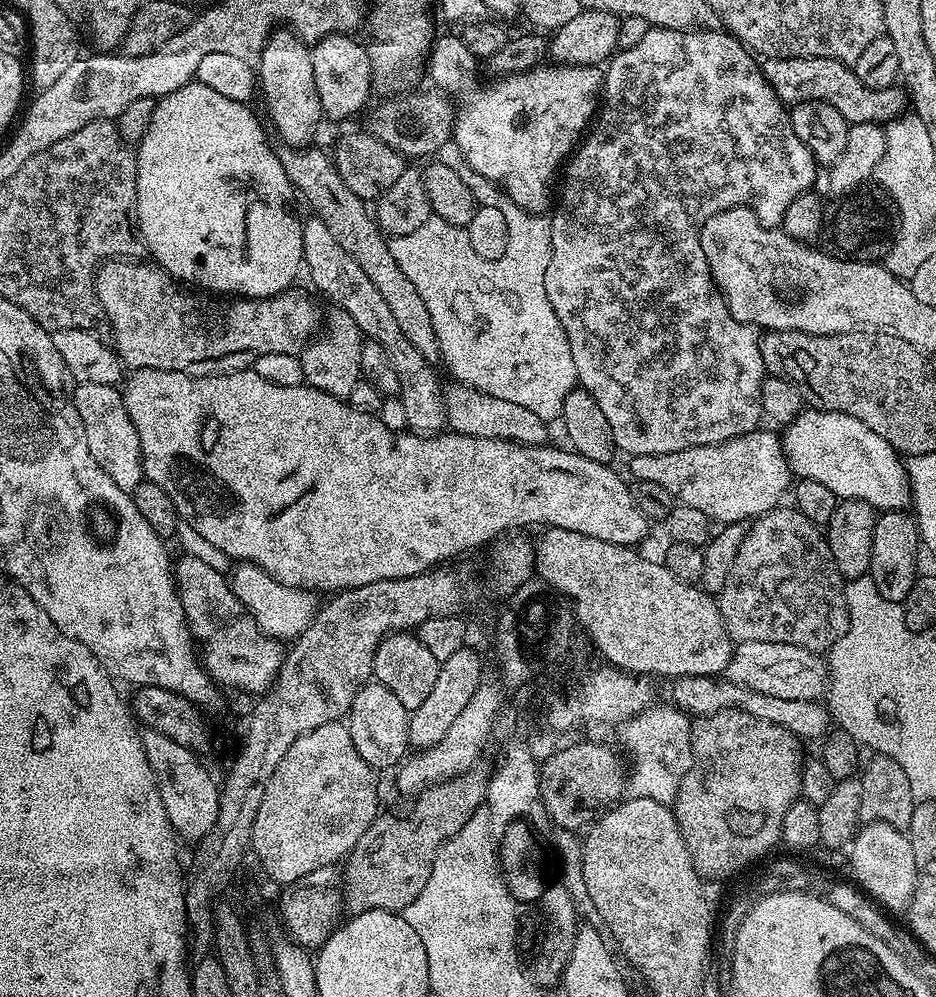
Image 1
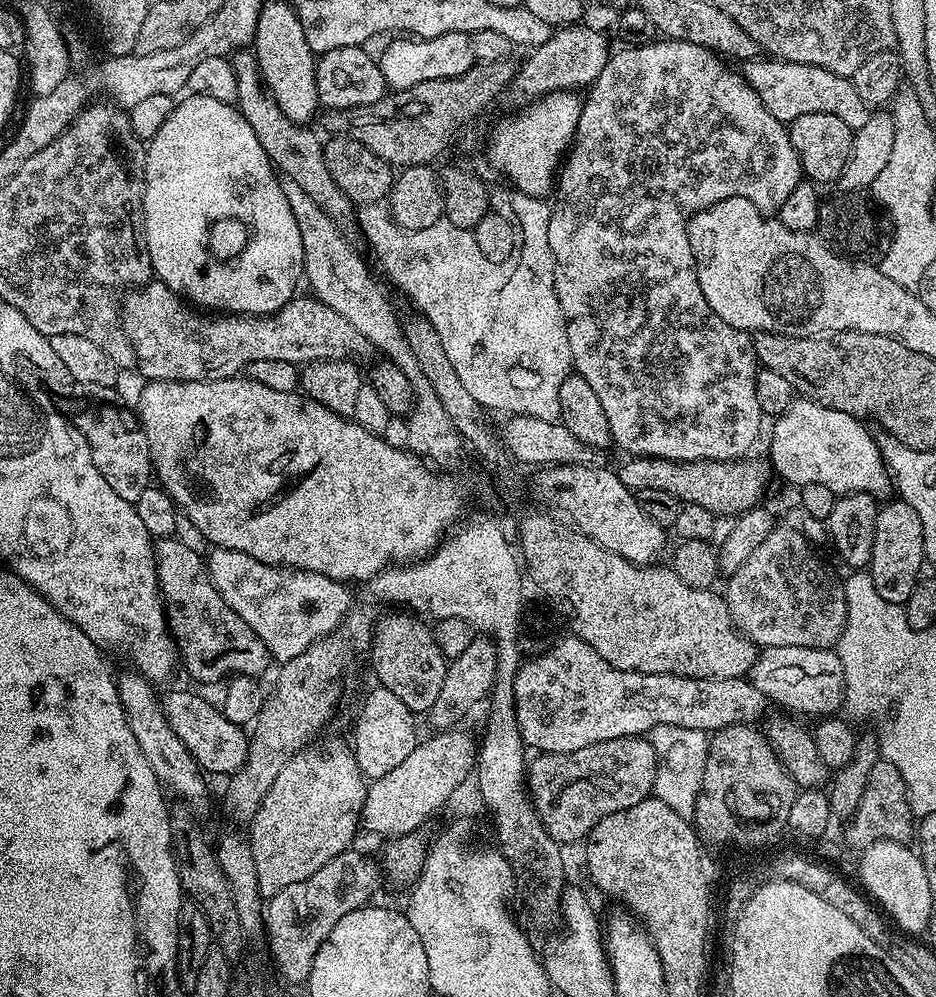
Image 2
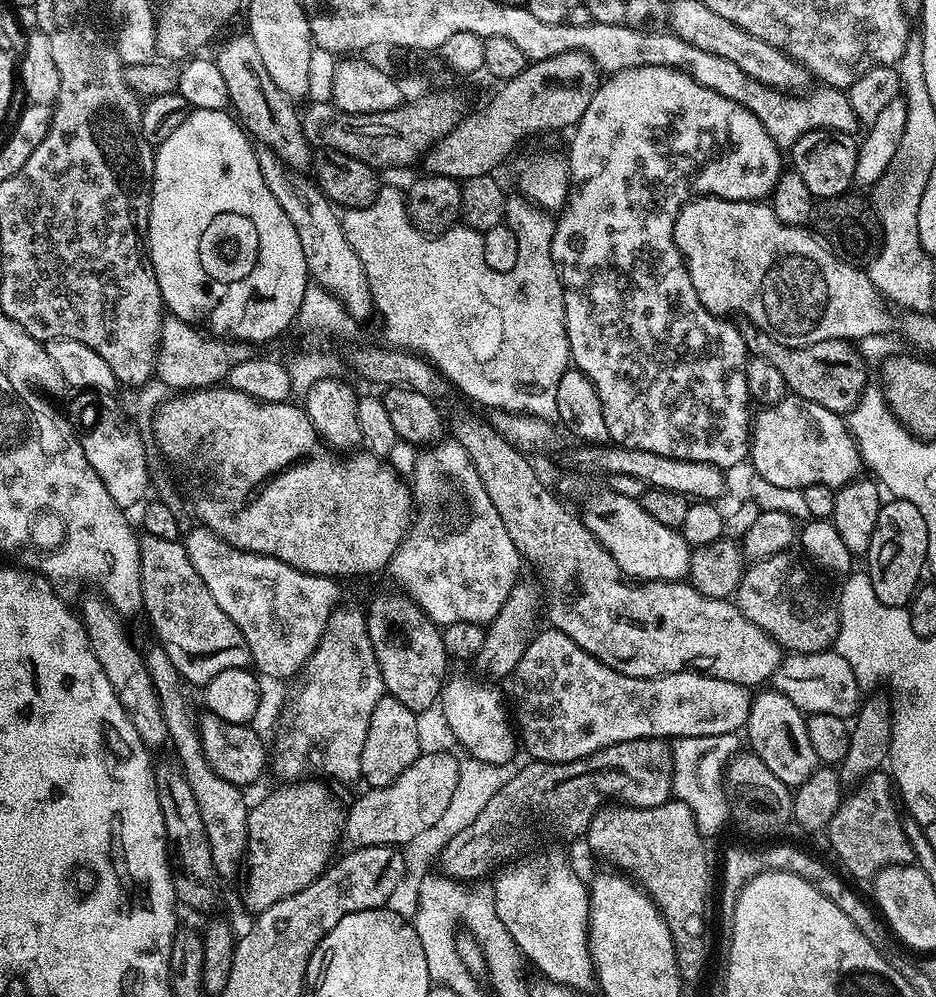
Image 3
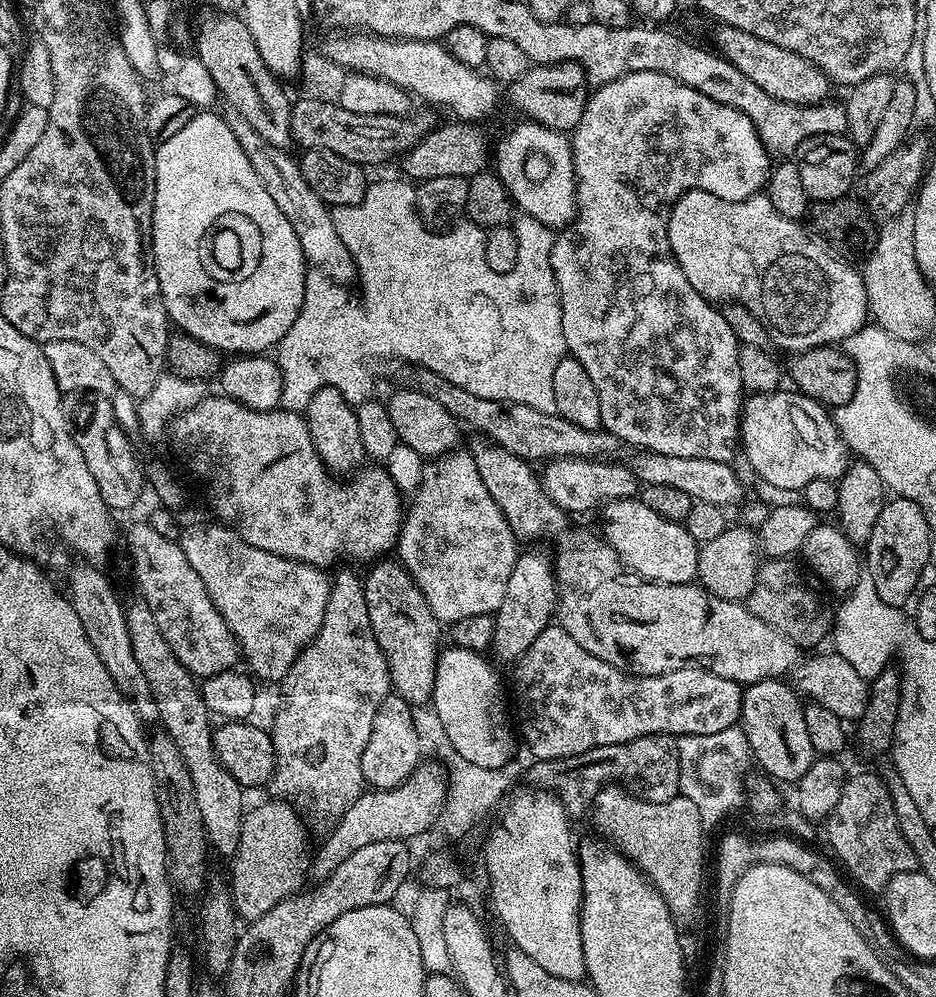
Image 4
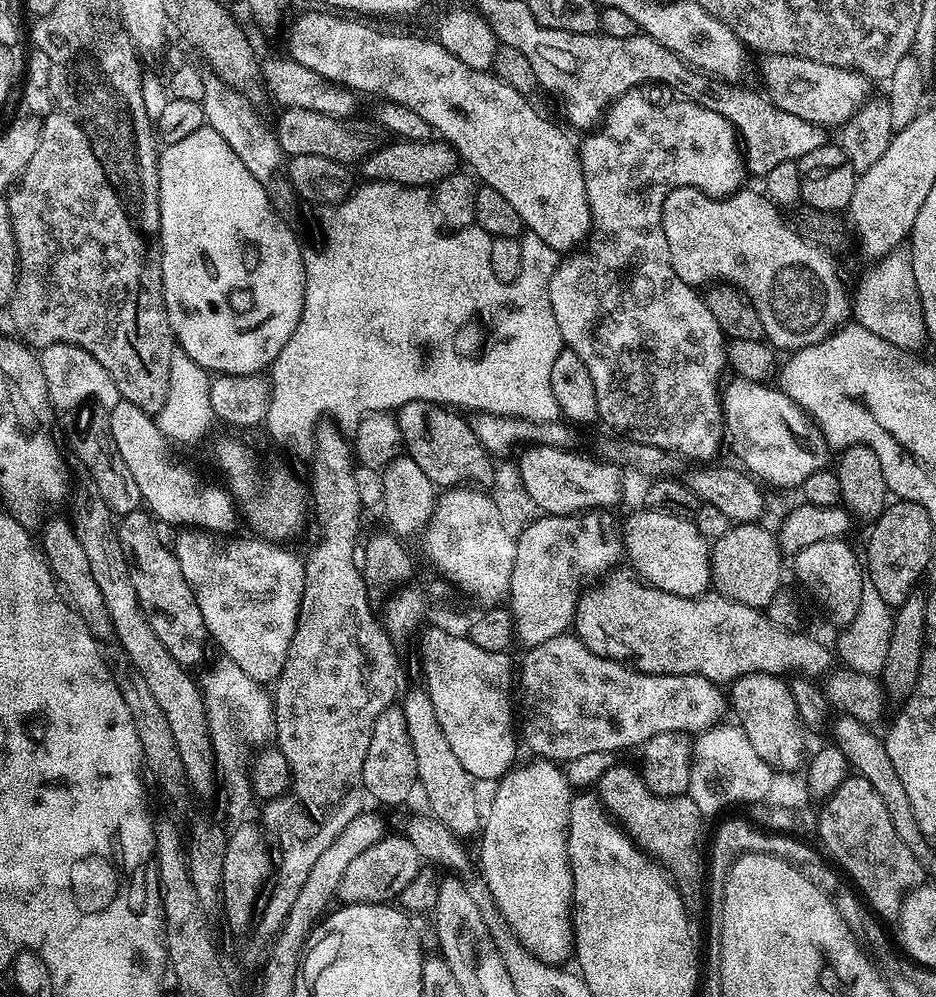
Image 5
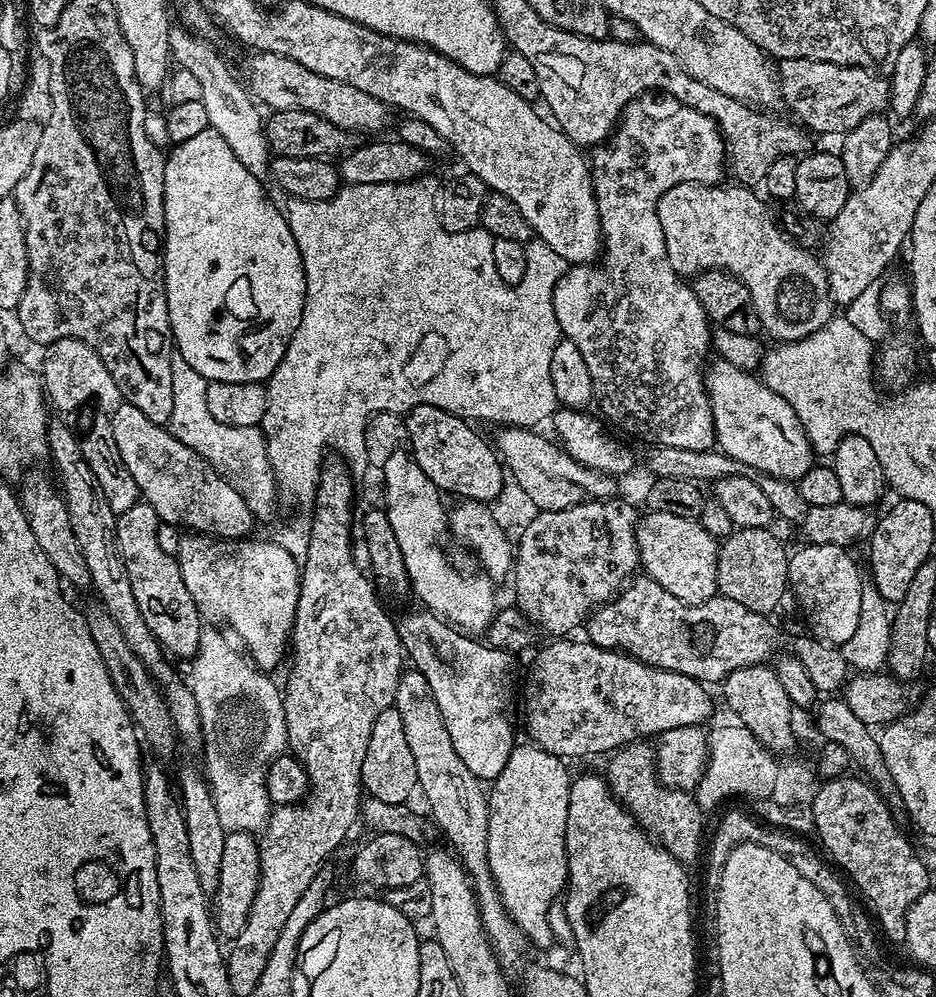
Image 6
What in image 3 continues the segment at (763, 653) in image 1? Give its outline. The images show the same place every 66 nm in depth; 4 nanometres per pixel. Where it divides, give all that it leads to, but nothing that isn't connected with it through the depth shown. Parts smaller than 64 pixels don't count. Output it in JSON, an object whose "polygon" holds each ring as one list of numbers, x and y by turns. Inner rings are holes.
{"polygon":[[835,650,785,655,774,670,770,684,805,714,817,712,852,718,862,703,862,689,854,678,854,670,850,670,850,662]]}

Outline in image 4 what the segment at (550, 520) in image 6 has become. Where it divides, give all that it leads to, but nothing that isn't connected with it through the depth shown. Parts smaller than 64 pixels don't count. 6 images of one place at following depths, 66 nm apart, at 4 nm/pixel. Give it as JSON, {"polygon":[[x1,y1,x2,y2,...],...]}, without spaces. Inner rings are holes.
{"polygon":[[521,551,516,558,513,573,510,574,502,604,494,613,496,629,491,651,497,652,504,660,515,662,546,630,556,616,556,574,554,564,540,552]]}

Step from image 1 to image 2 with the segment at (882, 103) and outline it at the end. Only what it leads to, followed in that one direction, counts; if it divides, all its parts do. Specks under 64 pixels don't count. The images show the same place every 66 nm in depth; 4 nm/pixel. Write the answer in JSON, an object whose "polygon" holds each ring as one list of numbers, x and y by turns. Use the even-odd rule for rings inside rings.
{"polygon":[[775,58,765,61,760,72,750,76,750,83,770,114,774,114,774,118,791,122,815,112,825,112,834,114,834,118,842,118,842,122,846,122,846,126,854,130,866,123,866,118,870,115,869,105,858,98,858,90,854,90,849,77,834,74,822,66,806,66]]}

